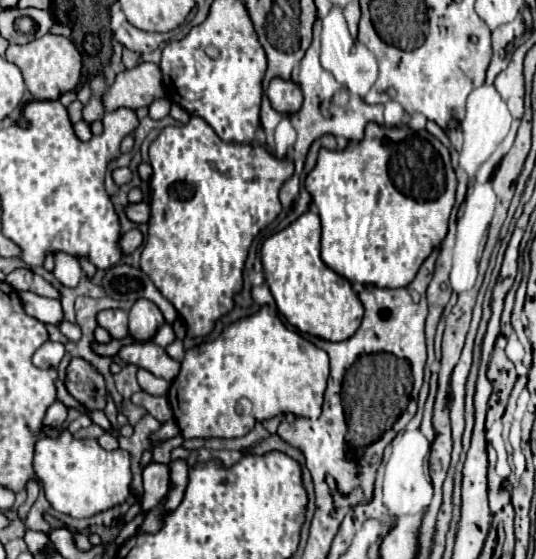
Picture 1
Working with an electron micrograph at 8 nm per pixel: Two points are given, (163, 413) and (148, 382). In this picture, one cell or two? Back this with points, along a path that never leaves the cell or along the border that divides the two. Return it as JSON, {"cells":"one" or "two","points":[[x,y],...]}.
{"cells":"two","points":[[141,391],[147,392],[152,396],[167,395]]}

